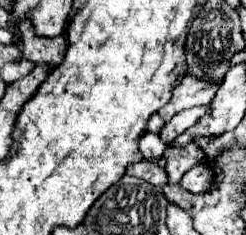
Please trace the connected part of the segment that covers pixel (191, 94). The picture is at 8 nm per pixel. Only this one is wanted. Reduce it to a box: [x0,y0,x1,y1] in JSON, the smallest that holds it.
[158,75,220,121]

